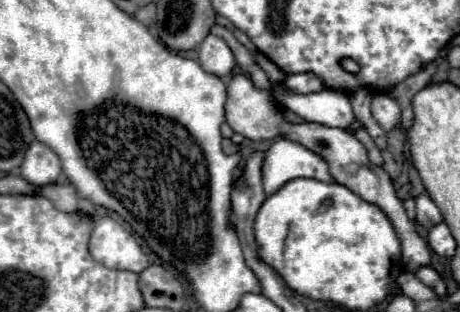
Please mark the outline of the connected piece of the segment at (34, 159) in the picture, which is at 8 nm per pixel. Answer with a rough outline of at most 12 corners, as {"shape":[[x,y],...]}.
{"shape":[[33,141],[19,175],[33,185],[55,183],[61,159]]}

